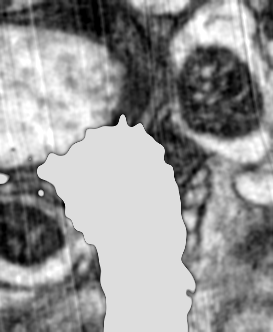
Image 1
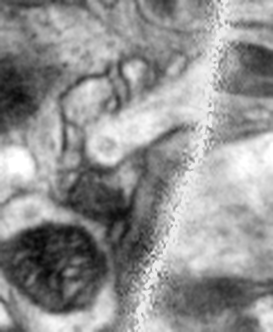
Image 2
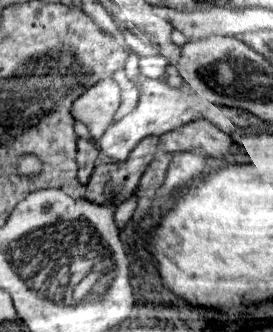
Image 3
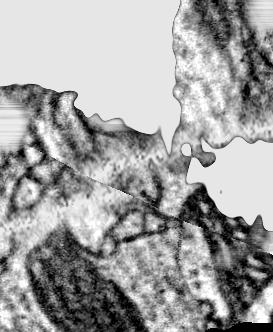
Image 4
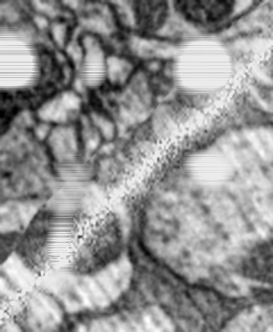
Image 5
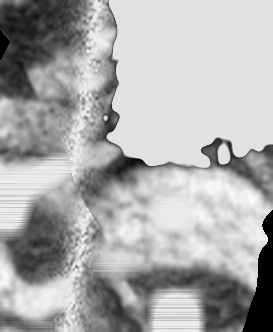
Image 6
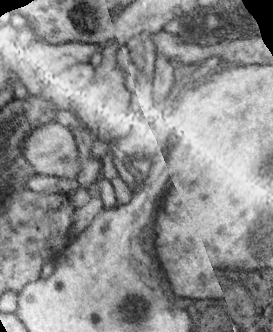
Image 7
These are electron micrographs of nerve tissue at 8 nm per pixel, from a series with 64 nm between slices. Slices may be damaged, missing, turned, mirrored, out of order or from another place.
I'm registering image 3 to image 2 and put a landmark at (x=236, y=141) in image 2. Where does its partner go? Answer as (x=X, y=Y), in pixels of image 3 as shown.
(x=245, y=171)

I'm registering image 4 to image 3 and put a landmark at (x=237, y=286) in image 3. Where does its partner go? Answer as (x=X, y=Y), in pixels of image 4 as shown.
(x=209, y=58)

